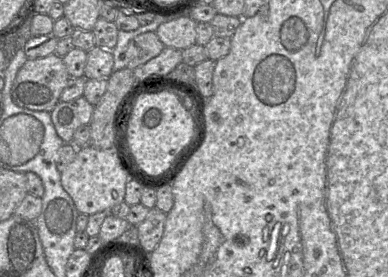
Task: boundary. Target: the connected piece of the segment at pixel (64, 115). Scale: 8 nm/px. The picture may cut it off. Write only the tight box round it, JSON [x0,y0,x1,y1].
[50,95,94,143]

